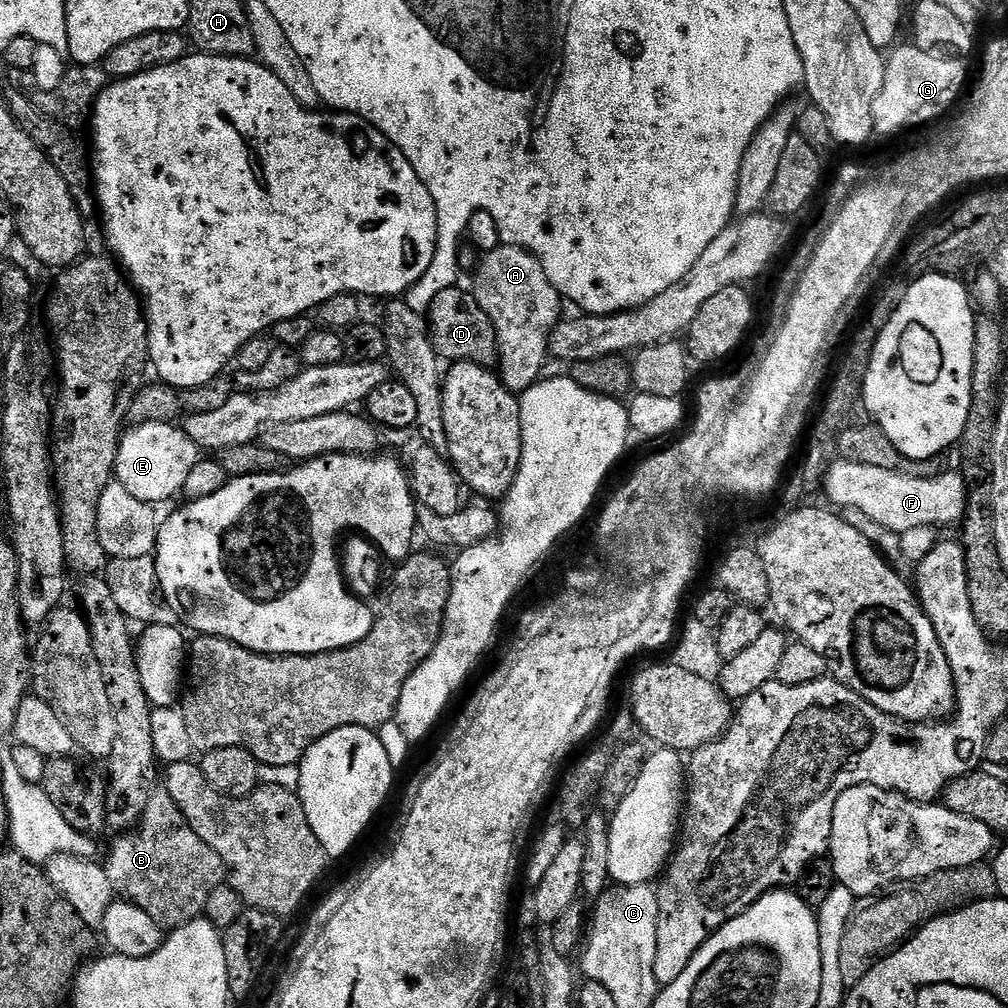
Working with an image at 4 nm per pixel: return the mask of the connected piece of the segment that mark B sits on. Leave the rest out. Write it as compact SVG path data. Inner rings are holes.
M153 791L138 827L117 836L120 837L113 842L108 857L103 857L102 860L112 891L121 901L128 901L144 910L163 930L181 928L197 919L203 913L206 898L210 898L214 886L225 883L226 869L222 858L214 854L214 850L210 850L210 846L206 846L206 842L202 842L198 834L194 834L182 810L178 810L174 798L170 798L168 792Z

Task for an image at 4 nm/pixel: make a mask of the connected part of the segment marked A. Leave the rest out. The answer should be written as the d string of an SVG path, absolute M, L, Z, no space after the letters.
M501 244L480 260L470 291L497 333L498 375L508 389L519 394L541 377L540 372L549 357L549 336L561 321L564 300L536 256L524 248Z

